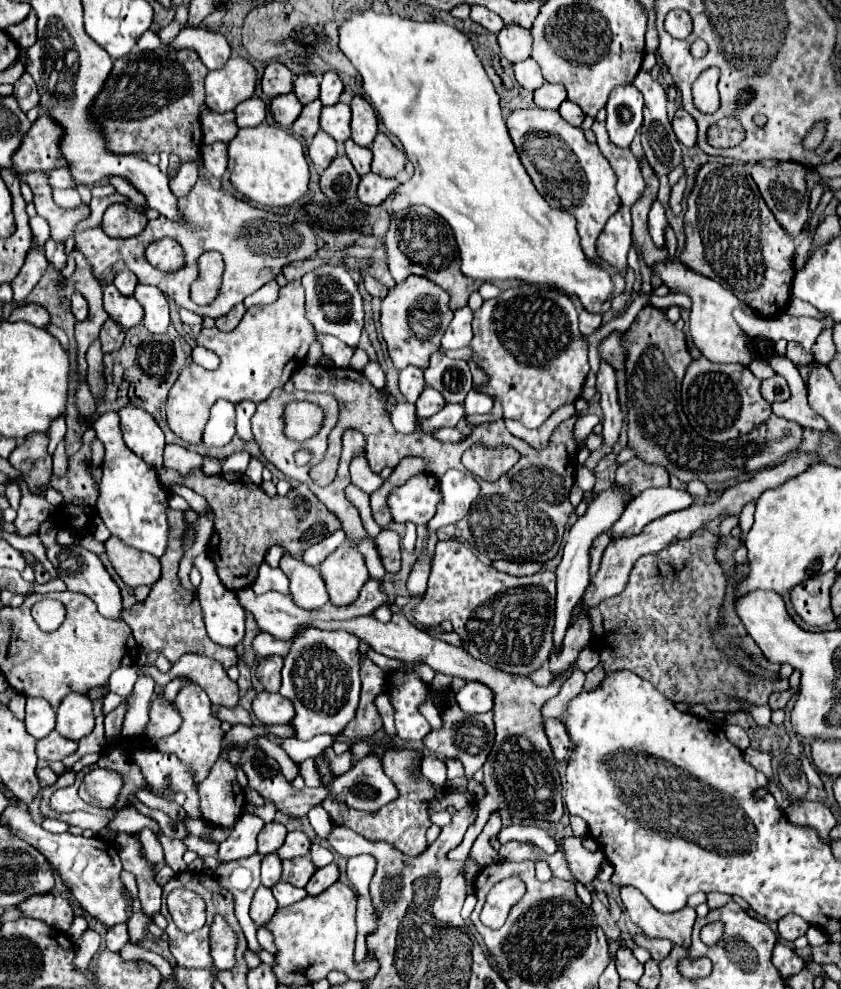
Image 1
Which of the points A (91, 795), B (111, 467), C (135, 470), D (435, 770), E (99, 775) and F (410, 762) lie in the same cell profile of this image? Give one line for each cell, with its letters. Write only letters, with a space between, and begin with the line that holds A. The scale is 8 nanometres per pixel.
A E
B C
D
F

